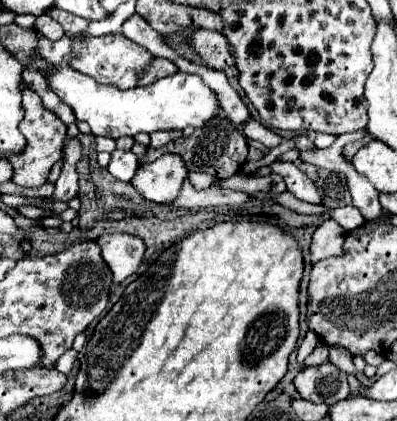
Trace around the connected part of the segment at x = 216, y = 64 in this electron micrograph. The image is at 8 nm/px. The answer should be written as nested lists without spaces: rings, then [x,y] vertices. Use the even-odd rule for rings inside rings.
[[[196,30],[192,34],[192,48],[204,56],[204,66],[212,70],[224,70],[234,64],[228,40],[216,30]]]

